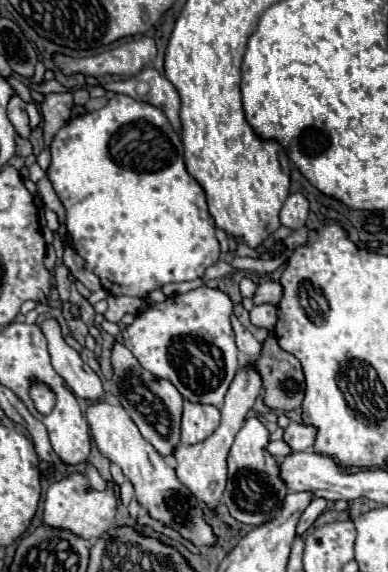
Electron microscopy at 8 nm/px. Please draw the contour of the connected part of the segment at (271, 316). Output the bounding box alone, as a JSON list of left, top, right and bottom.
[251,304,277,330]

